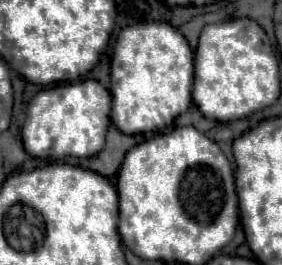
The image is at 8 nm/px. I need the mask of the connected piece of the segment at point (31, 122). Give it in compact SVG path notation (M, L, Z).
M82 80L60 84L38 92L22 126L22 142L30 156L64 158L64 156L96 156L104 148L104 136L110 124L110 92L98 80Z

